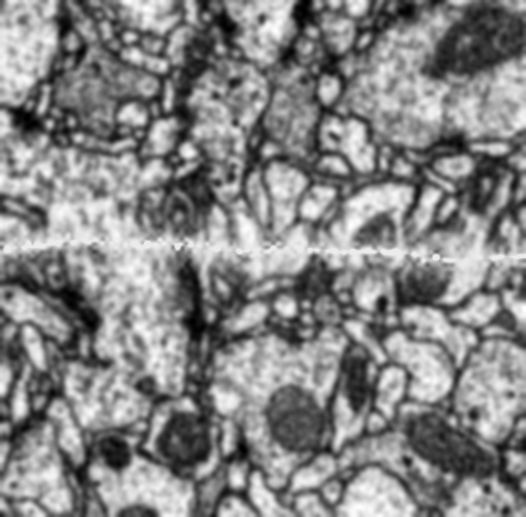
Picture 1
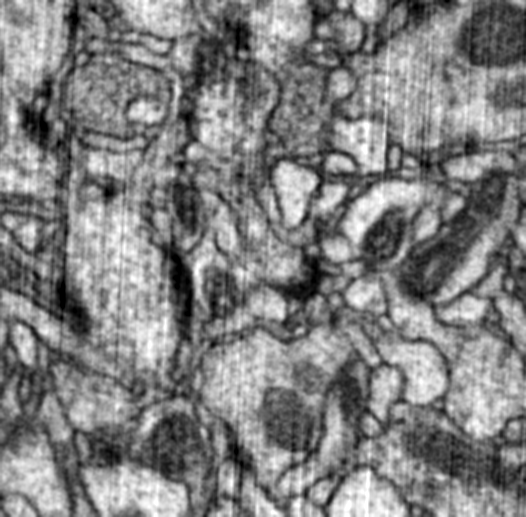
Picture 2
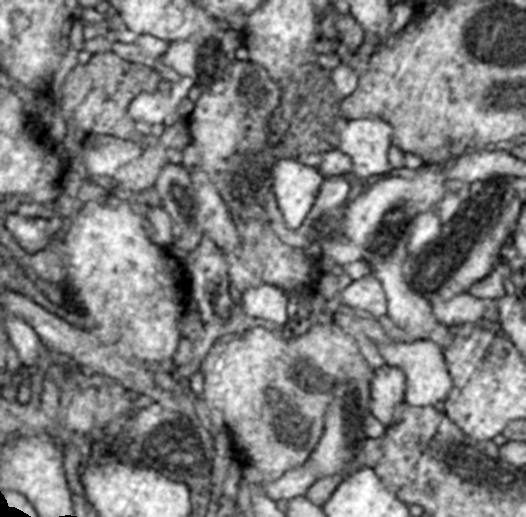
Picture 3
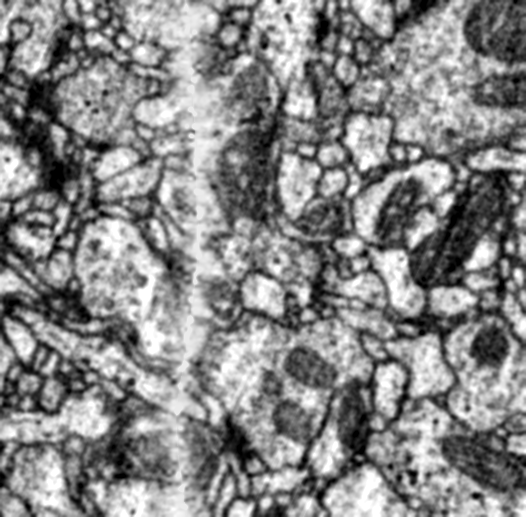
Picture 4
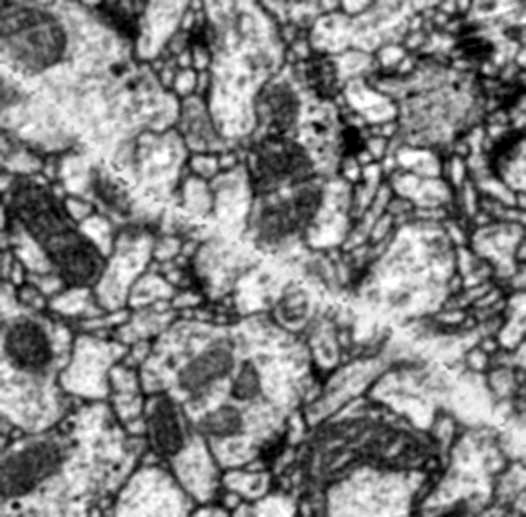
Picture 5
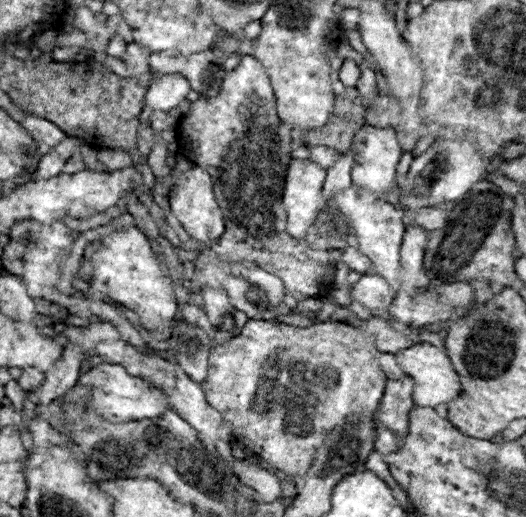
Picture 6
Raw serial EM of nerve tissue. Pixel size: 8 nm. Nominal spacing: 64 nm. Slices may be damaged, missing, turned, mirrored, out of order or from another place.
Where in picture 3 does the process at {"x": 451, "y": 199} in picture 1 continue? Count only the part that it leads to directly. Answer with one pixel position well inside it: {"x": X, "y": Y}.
{"x": 450, "y": 204}

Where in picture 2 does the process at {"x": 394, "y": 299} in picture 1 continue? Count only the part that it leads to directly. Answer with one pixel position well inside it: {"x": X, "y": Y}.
{"x": 367, "y": 294}

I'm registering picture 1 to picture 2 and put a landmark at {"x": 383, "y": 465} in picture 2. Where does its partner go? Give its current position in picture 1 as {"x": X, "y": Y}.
{"x": 392, "y": 465}

